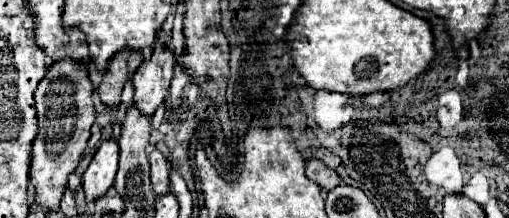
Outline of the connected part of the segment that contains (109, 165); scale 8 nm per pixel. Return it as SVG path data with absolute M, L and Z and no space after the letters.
M113 138L103 140L89 168L83 174L83 192L87 196L87 202L105 196L105 192L113 186L117 174L117 160L119 160L117 140Z

